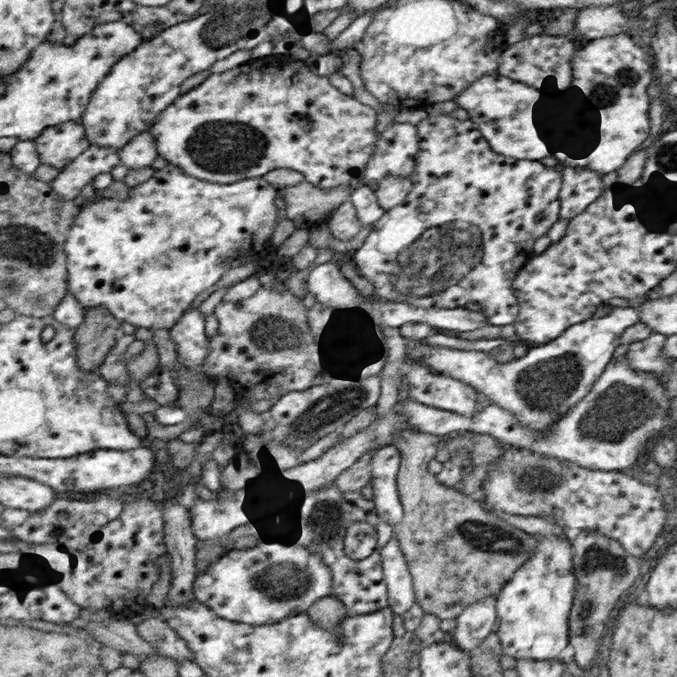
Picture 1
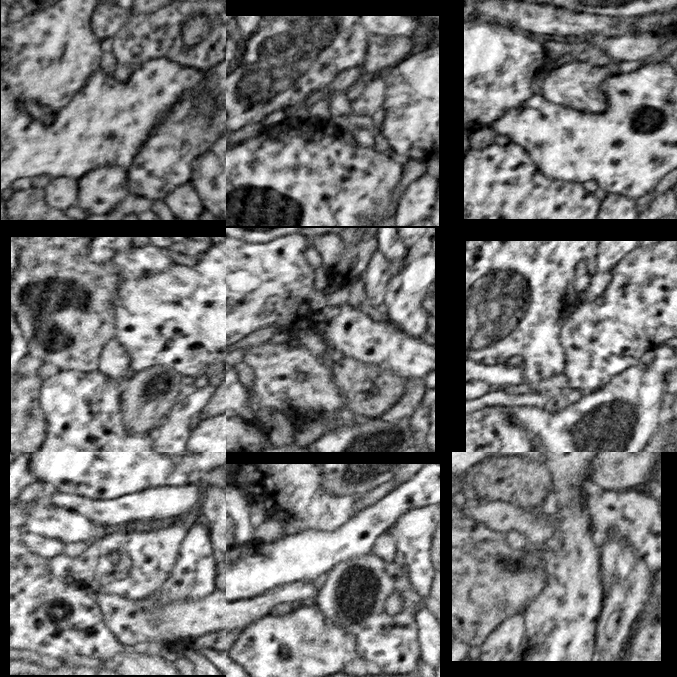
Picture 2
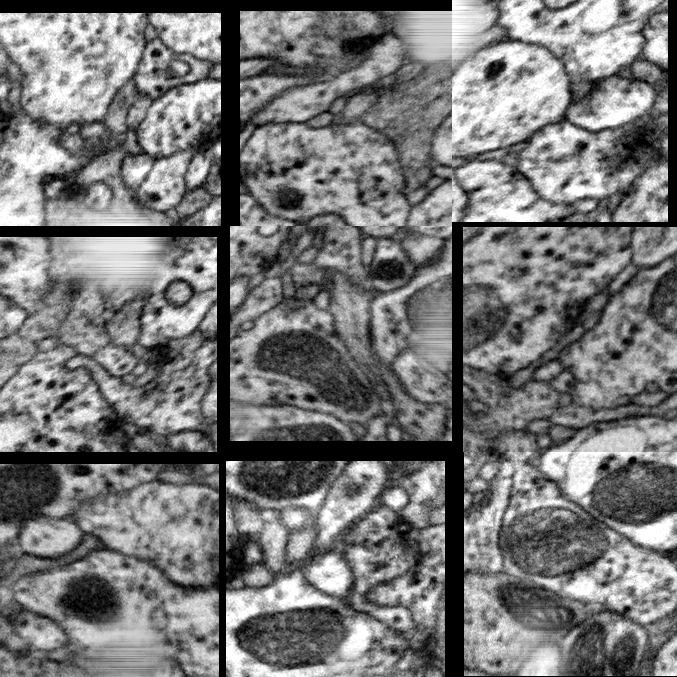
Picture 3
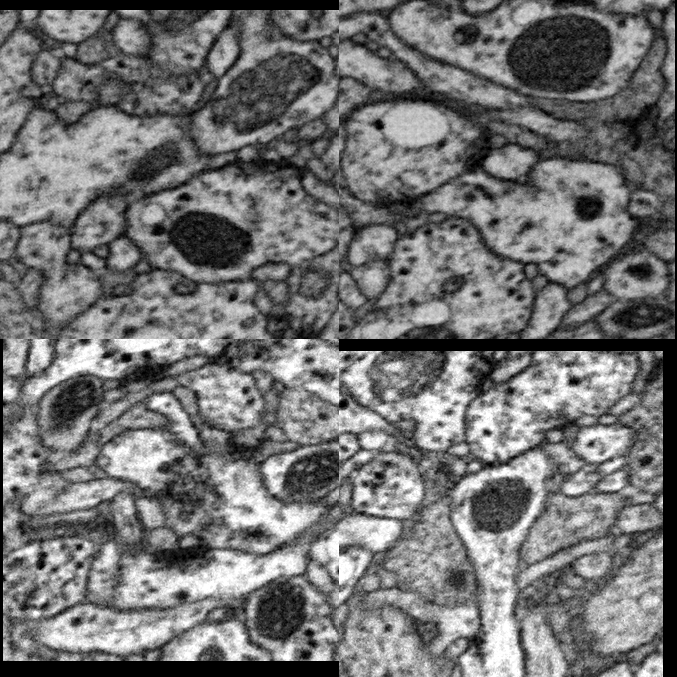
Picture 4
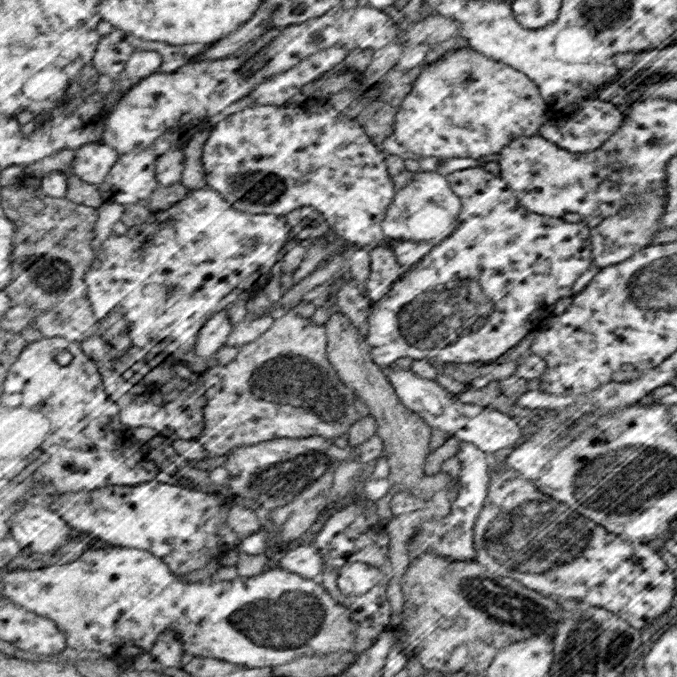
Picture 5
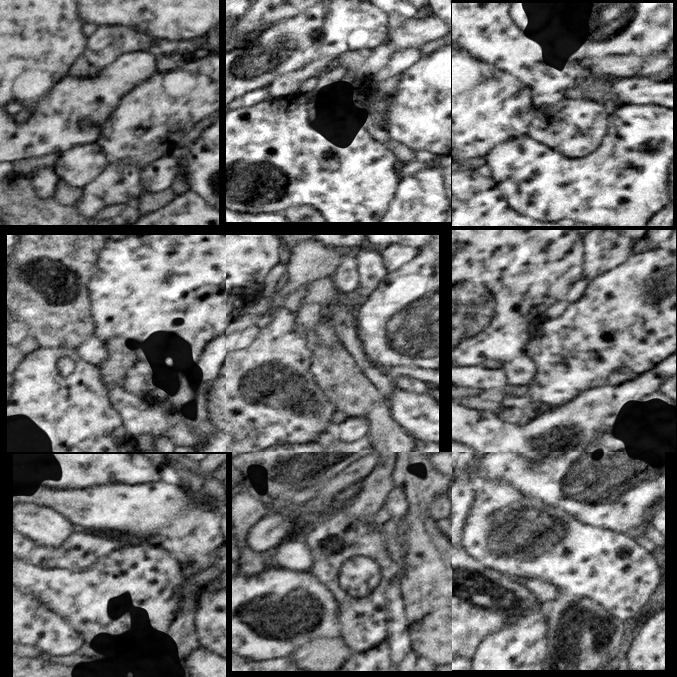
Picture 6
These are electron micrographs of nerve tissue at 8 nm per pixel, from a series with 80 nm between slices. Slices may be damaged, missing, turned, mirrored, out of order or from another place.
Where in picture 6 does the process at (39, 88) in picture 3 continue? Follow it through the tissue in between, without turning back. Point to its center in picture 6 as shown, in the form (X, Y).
(19, 44)

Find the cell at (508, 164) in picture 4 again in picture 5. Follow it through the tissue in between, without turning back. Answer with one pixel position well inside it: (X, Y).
(588, 124)

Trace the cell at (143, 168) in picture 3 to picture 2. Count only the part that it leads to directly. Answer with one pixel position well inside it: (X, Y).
(102, 191)

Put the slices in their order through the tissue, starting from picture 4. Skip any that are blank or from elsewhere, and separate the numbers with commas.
4, 2, 1, 6, 5, 3

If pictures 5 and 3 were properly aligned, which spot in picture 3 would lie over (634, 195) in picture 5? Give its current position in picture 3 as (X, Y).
(654, 179)

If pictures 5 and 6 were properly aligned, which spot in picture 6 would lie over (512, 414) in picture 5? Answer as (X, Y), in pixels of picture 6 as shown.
(510, 418)

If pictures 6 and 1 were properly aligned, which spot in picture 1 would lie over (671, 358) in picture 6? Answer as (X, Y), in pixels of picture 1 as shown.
(661, 286)

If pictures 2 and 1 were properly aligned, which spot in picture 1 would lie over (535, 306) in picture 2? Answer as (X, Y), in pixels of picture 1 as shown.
(485, 259)

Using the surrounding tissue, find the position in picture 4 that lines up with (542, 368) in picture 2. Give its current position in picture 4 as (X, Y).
(448, 434)

